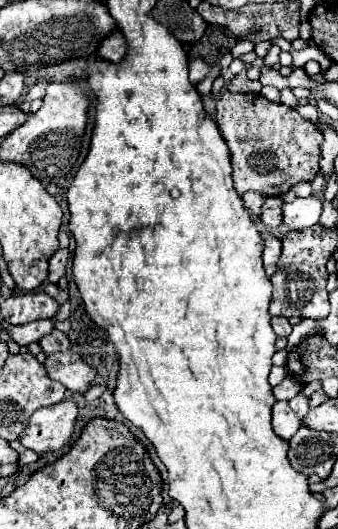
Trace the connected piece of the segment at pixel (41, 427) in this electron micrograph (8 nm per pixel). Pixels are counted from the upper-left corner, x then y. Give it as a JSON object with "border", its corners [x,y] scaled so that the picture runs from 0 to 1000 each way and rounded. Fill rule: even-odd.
{"border":[[[186,754],[186,762],[169,762],[163,769],[104,777],[80,796],[62,837],[109,856],[186,849],[222,815],[228,777],[234,769],[216,754]]]}

